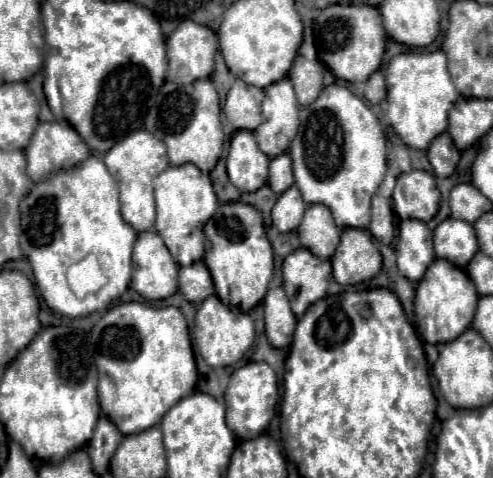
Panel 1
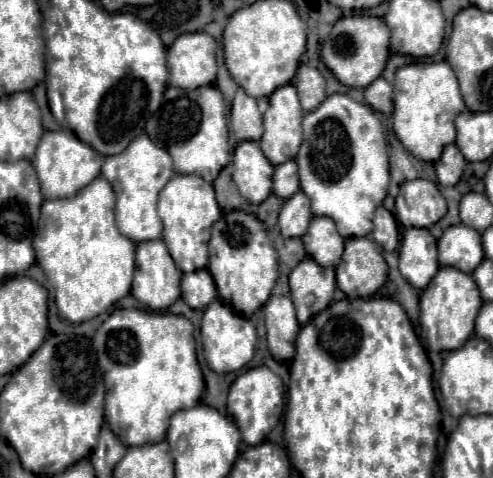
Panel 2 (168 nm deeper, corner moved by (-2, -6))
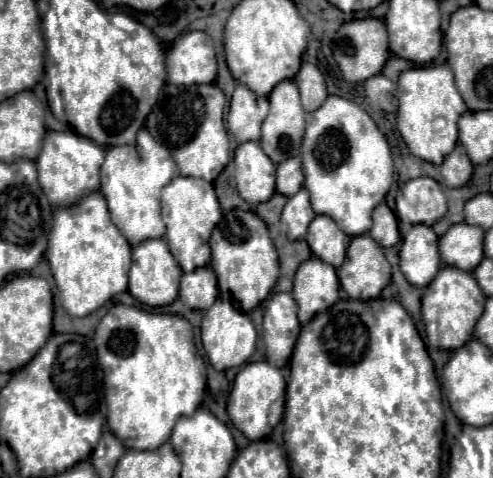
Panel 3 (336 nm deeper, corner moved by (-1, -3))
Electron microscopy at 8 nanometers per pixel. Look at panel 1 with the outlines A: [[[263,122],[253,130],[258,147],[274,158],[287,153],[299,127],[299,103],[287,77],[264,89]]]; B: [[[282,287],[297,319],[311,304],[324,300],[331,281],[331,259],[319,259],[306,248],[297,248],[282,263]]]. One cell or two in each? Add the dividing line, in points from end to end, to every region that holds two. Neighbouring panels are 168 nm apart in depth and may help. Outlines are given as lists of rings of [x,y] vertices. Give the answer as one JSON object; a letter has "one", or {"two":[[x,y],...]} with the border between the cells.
{"A":"one","B":"one"}

